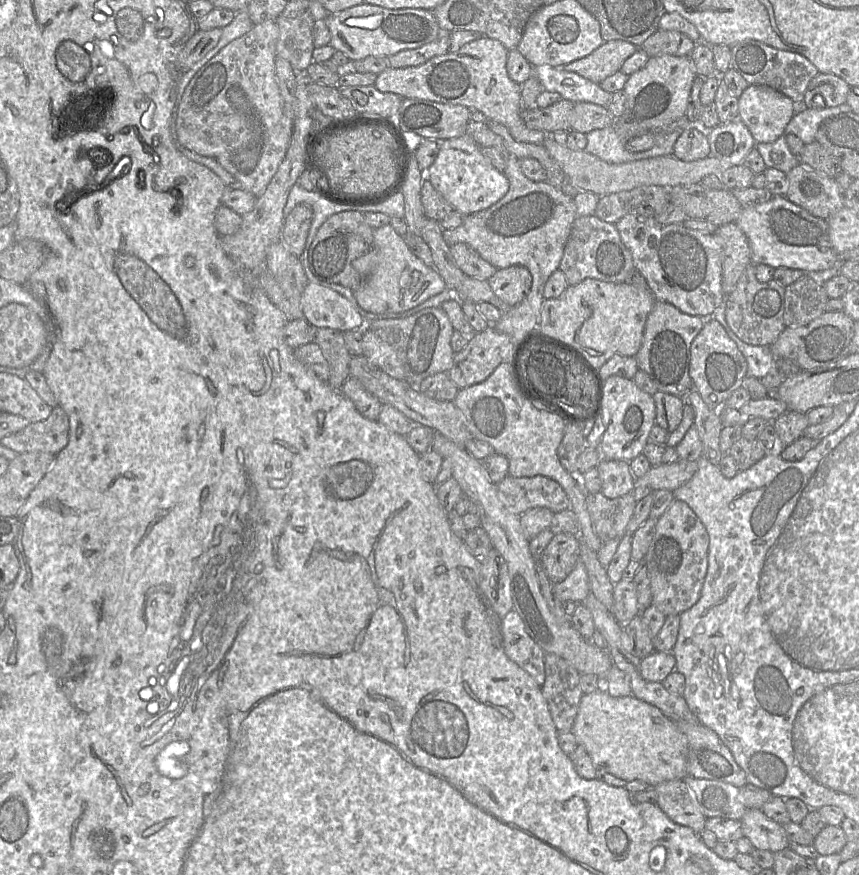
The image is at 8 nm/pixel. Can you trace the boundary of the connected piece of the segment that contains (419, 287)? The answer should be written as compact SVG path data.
M391 224L374 229L371 249L354 261L354 267L364 278L354 294L360 307L367 312L405 312L447 288L434 266L427 266L419 259Z

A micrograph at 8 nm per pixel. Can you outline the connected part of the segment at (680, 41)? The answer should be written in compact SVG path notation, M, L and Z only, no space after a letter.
M657 29L639 48L650 57L659 55L689 56L696 45L695 41L682 32Z

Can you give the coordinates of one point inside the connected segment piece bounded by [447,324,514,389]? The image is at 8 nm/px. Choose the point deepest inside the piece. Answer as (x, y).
(486, 350)

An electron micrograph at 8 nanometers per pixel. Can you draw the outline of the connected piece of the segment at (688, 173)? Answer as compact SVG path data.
M547 135L543 145L579 191L590 191L599 197L631 190L639 186L658 185L672 188L678 185L701 183L704 177L710 174L721 174L733 166L726 161L721 161L710 155L704 159L694 161L681 161L674 157L674 155L671 155L628 163L611 164L585 150L571 150L565 145L560 145L551 135Z

